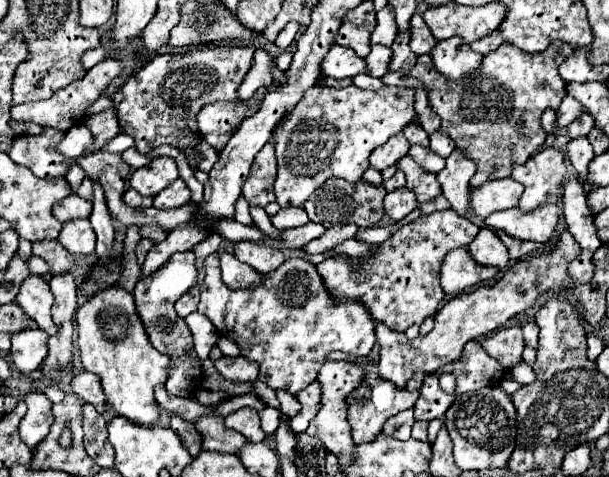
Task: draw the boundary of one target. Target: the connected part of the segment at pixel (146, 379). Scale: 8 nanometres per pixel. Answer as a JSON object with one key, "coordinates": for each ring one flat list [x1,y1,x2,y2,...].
{"coordinates":[[111,286,89,298,77,308,77,332,83,368,101,378,107,406,117,416,125,416,135,424,155,424,159,420,159,408,153,398,153,388,157,384,165,384,169,356,151,346,145,326,135,310,133,294,125,288]]}

